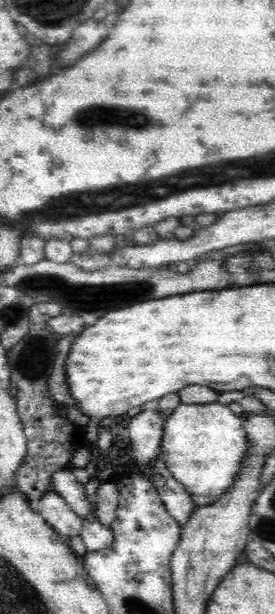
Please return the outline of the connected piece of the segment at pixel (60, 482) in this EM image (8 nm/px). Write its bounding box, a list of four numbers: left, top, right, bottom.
[51,469,95,518]

